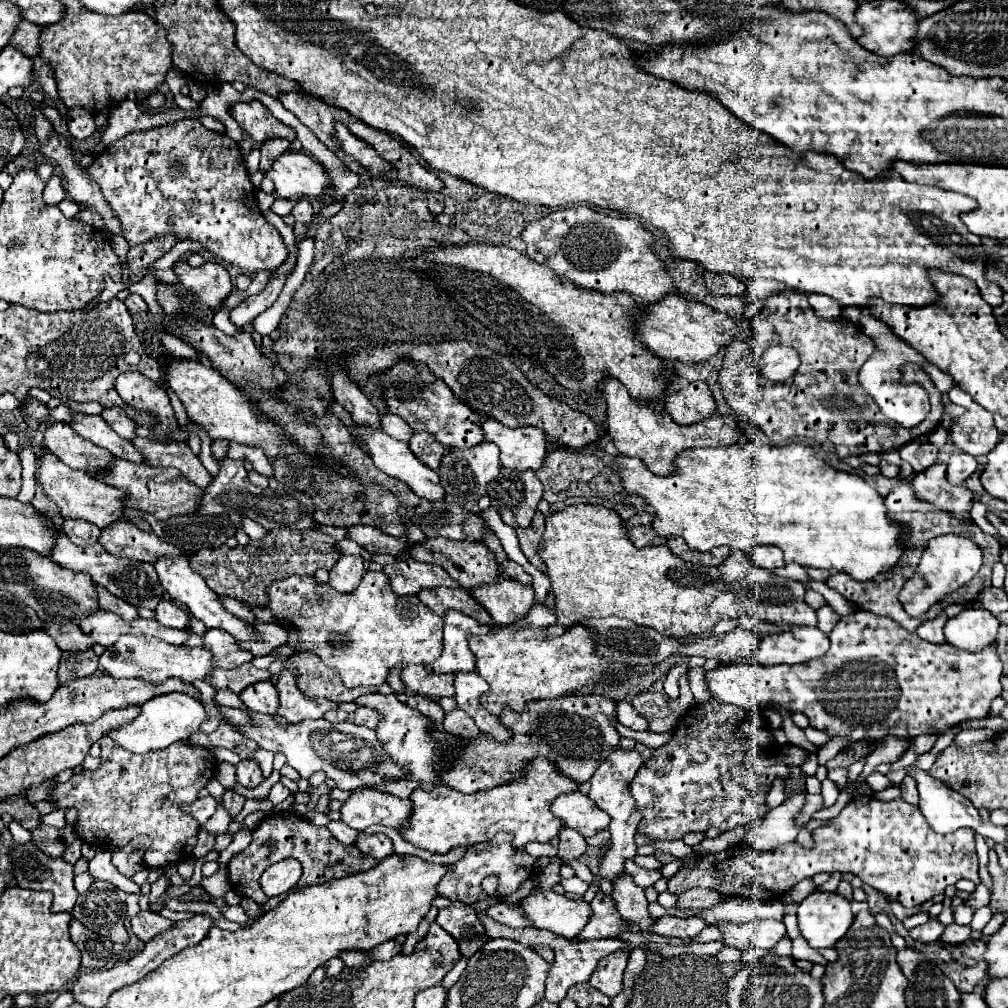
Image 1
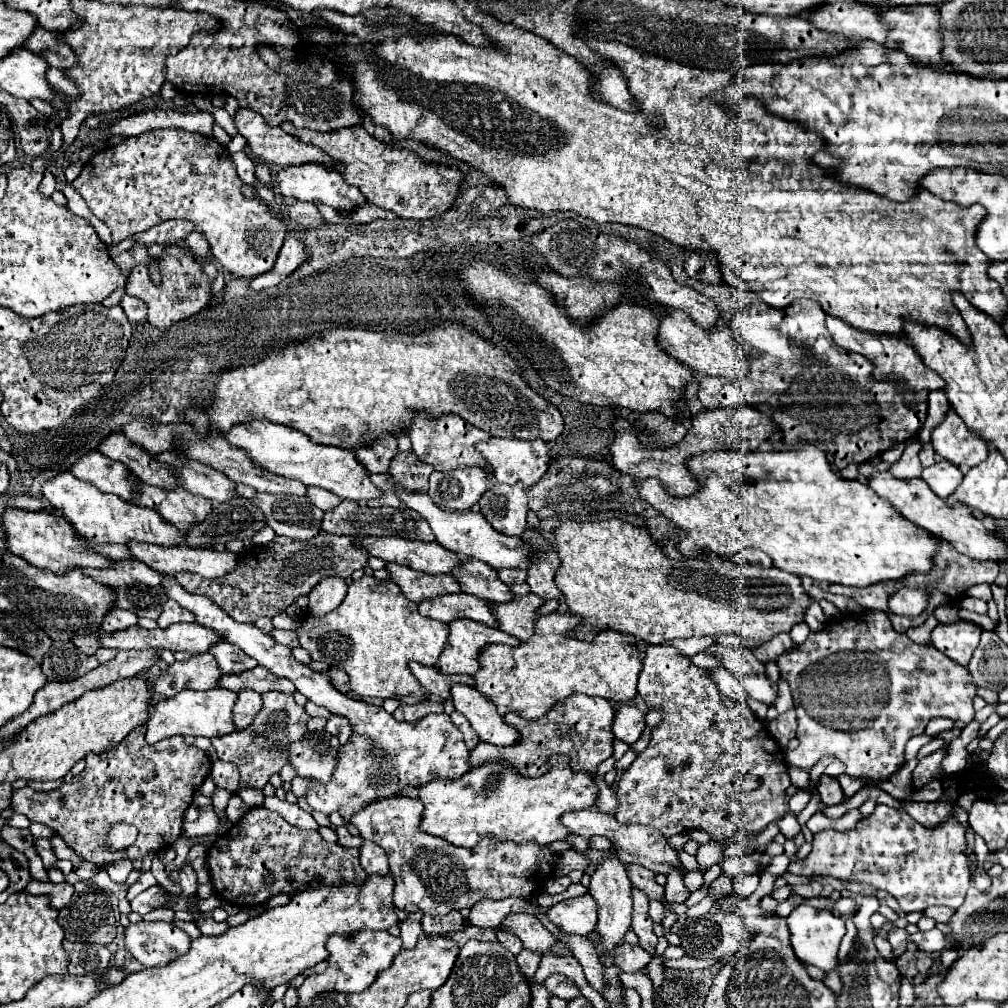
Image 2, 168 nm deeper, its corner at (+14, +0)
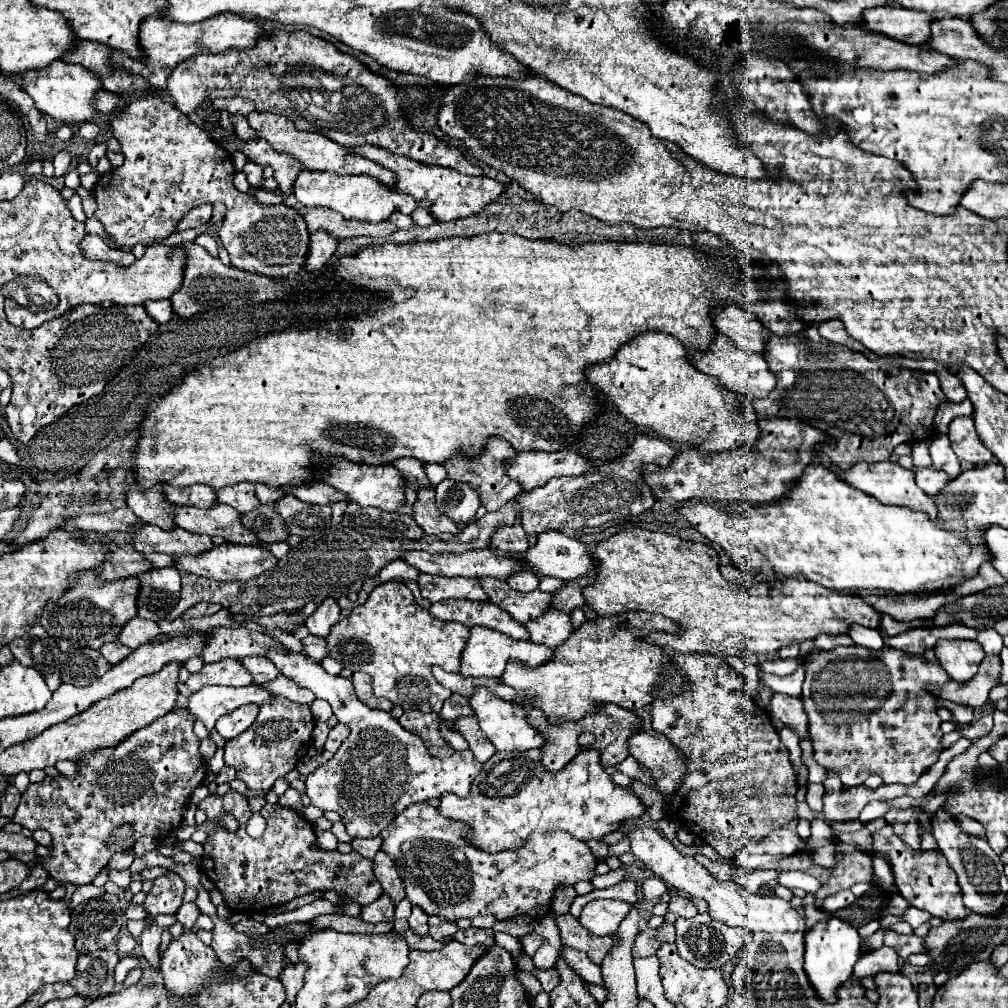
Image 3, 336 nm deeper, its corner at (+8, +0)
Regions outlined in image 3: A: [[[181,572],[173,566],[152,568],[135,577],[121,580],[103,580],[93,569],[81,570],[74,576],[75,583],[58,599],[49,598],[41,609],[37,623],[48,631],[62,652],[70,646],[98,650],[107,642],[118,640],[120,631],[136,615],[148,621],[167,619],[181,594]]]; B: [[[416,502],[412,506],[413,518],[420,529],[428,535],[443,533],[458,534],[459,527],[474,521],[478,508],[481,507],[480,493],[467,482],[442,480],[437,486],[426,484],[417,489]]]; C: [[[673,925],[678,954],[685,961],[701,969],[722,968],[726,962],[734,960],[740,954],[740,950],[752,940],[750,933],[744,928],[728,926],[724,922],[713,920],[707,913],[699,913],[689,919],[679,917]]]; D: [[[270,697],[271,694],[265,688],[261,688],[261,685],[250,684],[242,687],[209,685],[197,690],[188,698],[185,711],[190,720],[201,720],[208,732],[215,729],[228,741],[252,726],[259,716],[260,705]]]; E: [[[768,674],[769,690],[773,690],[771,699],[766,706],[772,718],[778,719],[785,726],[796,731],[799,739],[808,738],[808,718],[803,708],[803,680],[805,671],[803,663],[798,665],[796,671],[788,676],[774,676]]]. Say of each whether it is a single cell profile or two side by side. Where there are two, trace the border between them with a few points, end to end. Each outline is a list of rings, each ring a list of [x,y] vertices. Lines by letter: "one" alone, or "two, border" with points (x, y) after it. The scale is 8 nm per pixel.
A: two, border (135, 576), (138, 585), (136, 590), (137, 614)
B: two, border (435, 486), (434, 499), (436, 507), (459, 526)
C: one
D: two, border (259, 705), (254, 702), (239, 705), (231, 712), (222, 716), (215, 723), (215, 728)
E: two, border (773, 692), (787, 692), (793, 696), (800, 697)

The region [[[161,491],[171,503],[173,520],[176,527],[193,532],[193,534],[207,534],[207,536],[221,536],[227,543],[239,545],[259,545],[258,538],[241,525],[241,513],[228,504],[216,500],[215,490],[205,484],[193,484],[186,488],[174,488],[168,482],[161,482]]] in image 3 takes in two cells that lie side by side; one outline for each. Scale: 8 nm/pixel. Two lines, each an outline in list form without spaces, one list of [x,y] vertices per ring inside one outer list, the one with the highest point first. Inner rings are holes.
[[[161,482],[161,491],[164,491],[164,497],[171,504],[207,509],[207,507],[213,506],[217,502],[215,490],[210,486],[205,486],[205,484],[174,488],[168,482]]]
[[[218,501],[207,509],[171,504],[176,527],[207,536],[221,536],[227,543],[259,545],[258,538],[241,525],[241,513]]]

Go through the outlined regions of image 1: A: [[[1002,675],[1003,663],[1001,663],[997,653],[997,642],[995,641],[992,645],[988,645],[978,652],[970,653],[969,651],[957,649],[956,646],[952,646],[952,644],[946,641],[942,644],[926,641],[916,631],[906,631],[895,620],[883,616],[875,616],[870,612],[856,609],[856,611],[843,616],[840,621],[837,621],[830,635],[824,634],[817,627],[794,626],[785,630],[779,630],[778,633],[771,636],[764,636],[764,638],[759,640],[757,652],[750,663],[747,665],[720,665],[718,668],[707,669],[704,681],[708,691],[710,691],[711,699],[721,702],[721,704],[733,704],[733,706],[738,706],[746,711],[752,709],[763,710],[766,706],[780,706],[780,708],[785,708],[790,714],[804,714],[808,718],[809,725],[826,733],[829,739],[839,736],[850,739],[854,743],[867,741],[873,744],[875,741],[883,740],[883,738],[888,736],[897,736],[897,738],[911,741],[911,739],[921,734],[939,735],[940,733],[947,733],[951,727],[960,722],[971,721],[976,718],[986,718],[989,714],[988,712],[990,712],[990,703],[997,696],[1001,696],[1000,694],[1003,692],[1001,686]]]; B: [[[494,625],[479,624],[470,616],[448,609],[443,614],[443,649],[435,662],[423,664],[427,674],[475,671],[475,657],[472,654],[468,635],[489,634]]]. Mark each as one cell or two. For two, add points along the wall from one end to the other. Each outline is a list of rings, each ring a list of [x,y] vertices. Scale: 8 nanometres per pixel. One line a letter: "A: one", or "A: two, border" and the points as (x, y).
A: two, border (829, 635), (827, 649), (810, 661), (774, 665), (760, 665), (751, 662)
B: one

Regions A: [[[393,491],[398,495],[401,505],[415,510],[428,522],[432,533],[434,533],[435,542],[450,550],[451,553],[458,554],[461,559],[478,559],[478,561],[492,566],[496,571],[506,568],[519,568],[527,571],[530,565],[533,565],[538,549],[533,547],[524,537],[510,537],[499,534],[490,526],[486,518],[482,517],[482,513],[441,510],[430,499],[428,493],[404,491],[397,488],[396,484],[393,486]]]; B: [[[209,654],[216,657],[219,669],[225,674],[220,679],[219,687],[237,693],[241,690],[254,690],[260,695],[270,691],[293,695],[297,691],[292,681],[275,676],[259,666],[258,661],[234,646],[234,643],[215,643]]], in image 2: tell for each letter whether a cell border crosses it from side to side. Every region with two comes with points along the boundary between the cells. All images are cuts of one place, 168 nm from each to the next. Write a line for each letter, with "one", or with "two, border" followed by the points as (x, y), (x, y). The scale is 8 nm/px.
A: one
B: two, border (258, 666), (256, 665), (239, 673), (227, 673), (225, 675)

